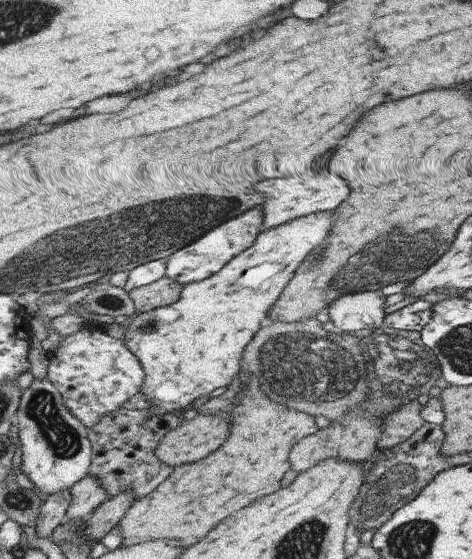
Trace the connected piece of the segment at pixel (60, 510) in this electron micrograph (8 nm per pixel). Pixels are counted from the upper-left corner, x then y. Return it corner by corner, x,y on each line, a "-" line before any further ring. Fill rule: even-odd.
65,489
61,492
48,495
38,518
38,526
35,526
37,537
51,540
53,530
61,524
63,518
67,517
66,514
73,497
72,489

